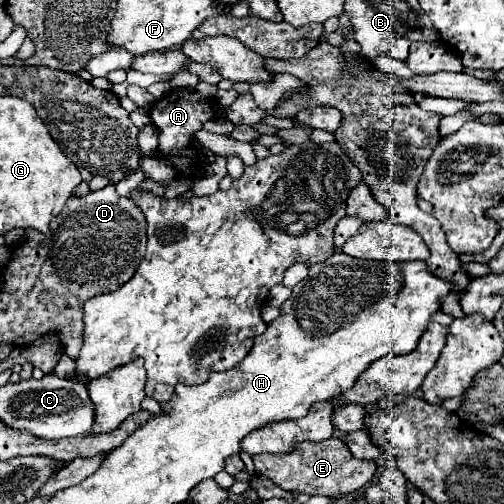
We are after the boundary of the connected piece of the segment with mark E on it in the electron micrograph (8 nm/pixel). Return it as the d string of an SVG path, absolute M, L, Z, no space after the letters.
M328 438L322 442L300 442L288 454L260 454L254 456L256 472L268 476L282 490L298 490L320 496L344 496L370 484L376 464L372 460L358 460L350 454L344 442Z

